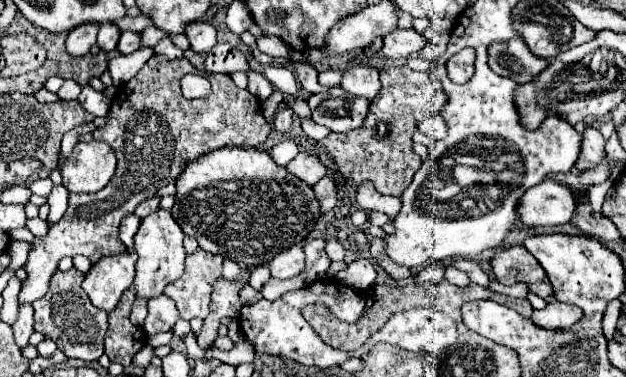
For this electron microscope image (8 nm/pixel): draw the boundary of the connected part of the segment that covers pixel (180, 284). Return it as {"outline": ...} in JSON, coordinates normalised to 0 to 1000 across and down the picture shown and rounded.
{"outline":[[[315,663],[299,674],[296,721],[276,753],[264,759],[264,785],[270,785],[286,822],[286,844],[327,844],[334,833],[337,753],[353,732],[356,679]]]}

